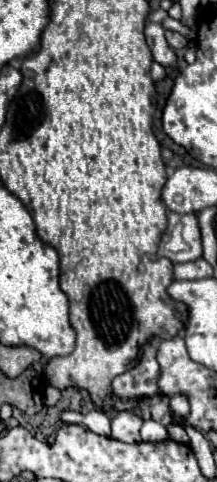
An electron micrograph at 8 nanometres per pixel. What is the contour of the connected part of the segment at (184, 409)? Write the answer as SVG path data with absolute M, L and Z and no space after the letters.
M174 394L170 396L170 408L178 418L186 418L190 412L190 404L188 404L188 396L186 394Z

